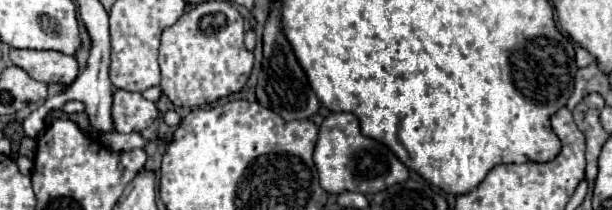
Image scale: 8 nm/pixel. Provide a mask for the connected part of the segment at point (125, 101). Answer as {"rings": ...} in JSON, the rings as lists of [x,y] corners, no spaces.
{"rings":[[[116,90],[112,106],[114,126],[118,132],[142,132],[158,118],[158,108],[154,102],[146,100],[140,92]]]}

